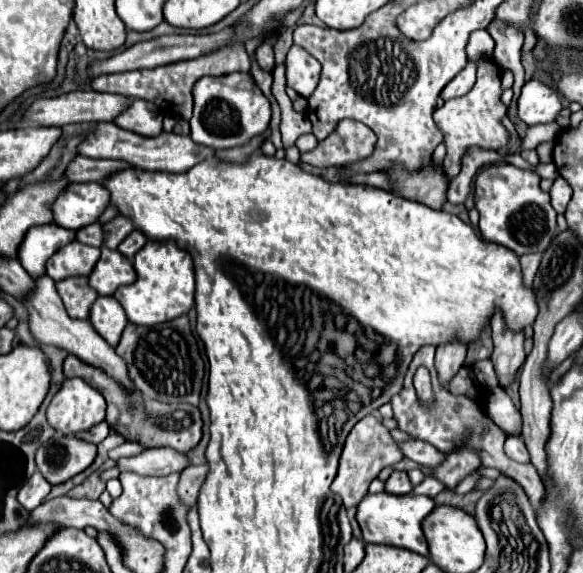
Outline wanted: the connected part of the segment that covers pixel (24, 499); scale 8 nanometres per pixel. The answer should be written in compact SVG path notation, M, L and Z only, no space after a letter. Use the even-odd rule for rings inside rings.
M35 473L21 489L17 495L17 501L27 509L33 511L35 507L39 507L43 503L43 499L49 495L51 485L45 481L45 477L41 477L41 473Z

